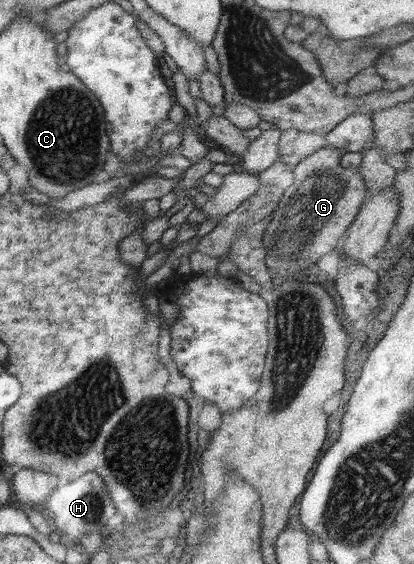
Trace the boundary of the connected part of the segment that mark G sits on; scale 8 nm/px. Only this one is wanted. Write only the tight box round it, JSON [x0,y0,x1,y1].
[262,146,366,281]

